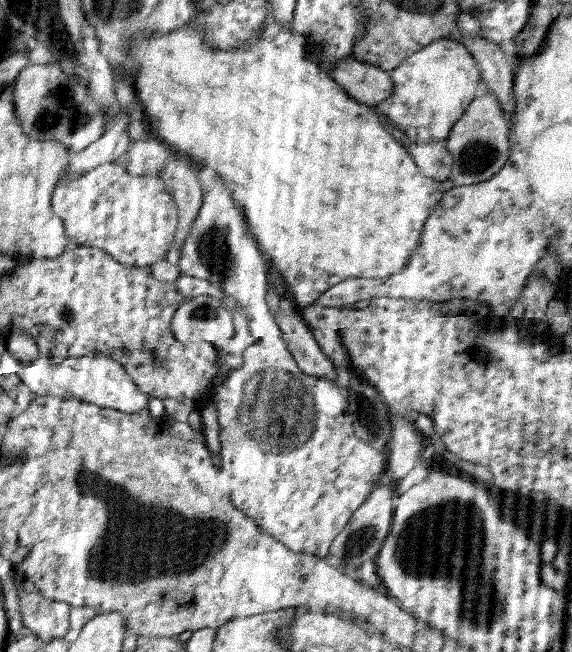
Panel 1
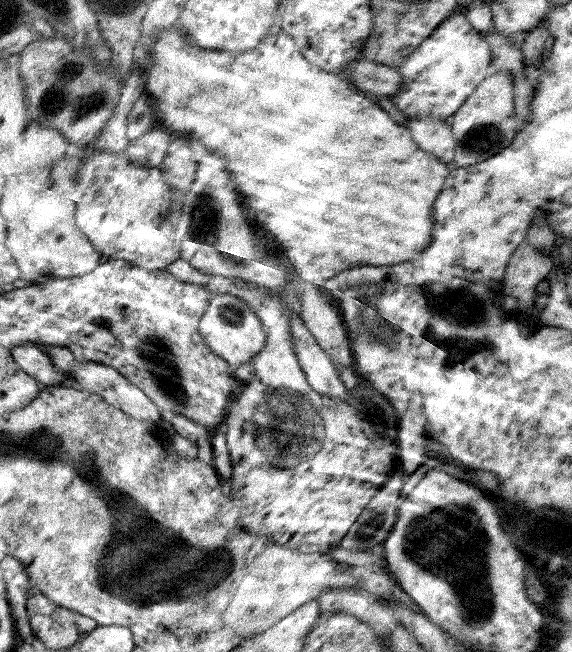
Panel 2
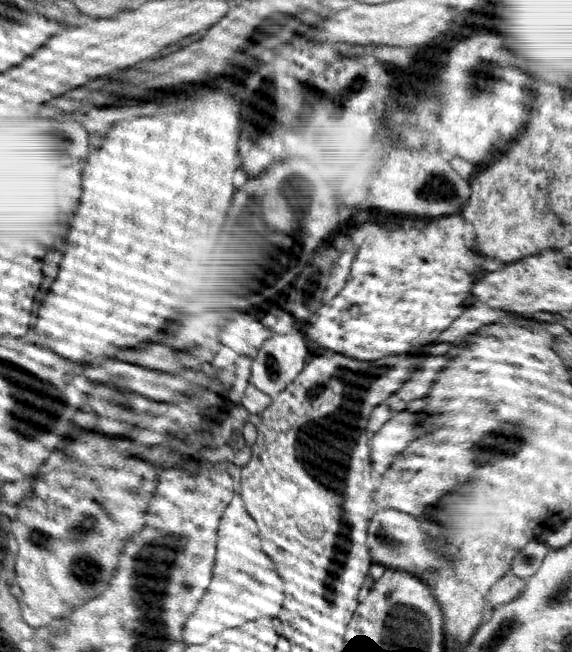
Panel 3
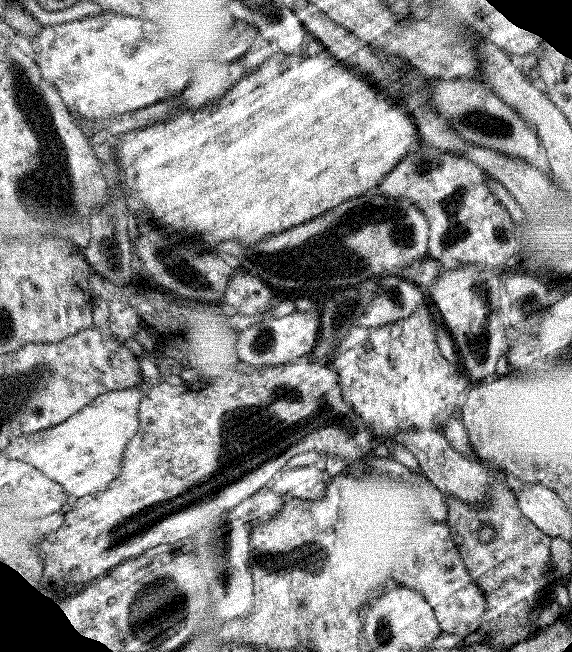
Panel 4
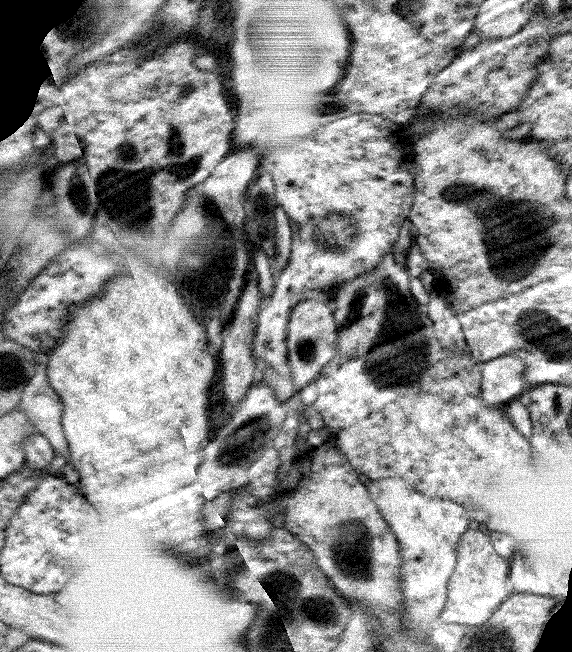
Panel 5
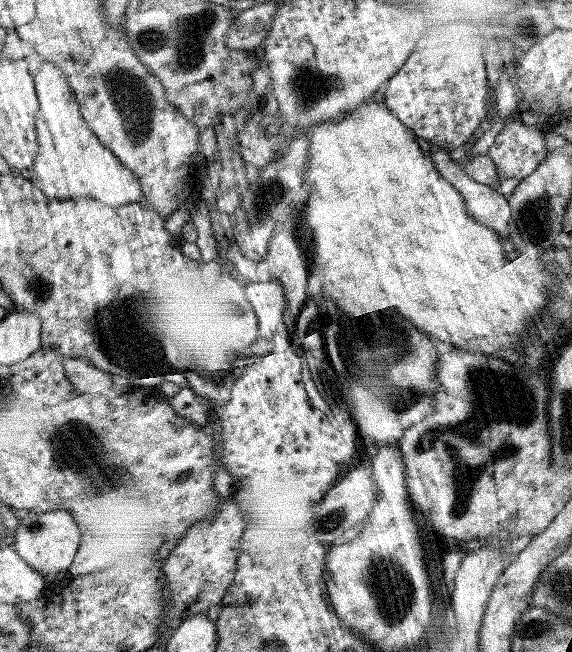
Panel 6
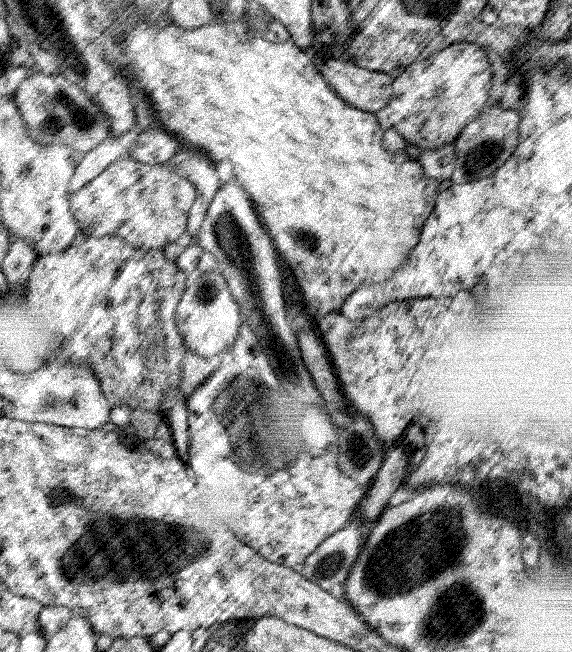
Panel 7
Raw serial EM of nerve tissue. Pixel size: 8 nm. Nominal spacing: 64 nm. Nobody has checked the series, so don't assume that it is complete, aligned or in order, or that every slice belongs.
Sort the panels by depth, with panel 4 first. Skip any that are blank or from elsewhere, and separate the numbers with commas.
4, 3, 6, 5, 2, 1, 7

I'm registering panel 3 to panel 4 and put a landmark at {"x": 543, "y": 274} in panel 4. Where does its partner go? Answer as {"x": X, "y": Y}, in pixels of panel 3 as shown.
{"x": 419, "y": 57}

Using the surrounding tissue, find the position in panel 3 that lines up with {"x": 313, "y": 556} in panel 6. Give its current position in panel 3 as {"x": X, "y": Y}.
{"x": 489, "y": 191}

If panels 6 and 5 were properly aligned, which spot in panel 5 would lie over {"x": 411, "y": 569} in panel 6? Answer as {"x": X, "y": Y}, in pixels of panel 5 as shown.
{"x": 248, "y": 44}

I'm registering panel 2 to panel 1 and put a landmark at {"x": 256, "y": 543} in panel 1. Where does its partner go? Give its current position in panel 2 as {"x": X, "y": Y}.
{"x": 259, "y": 565}

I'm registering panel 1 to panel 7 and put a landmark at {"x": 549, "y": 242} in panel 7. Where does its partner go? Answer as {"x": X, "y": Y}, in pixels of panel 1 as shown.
{"x": 558, "y": 256}

